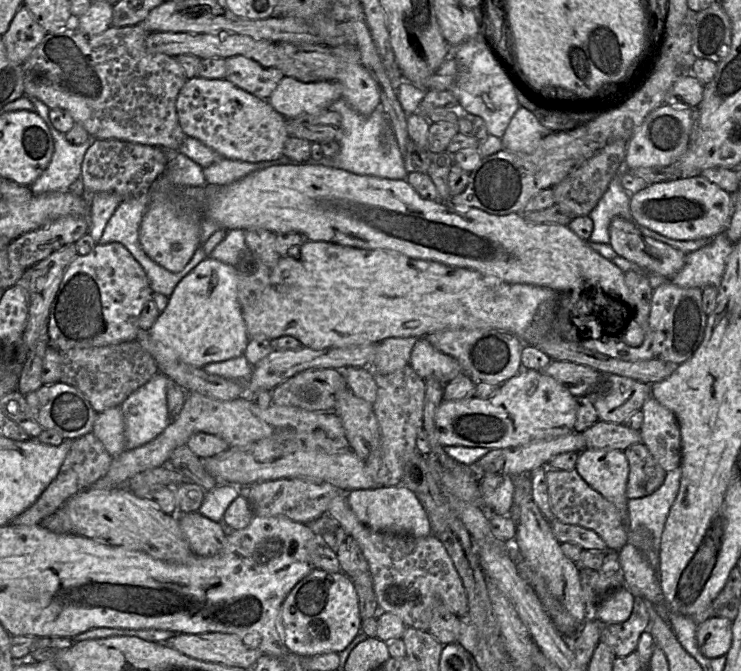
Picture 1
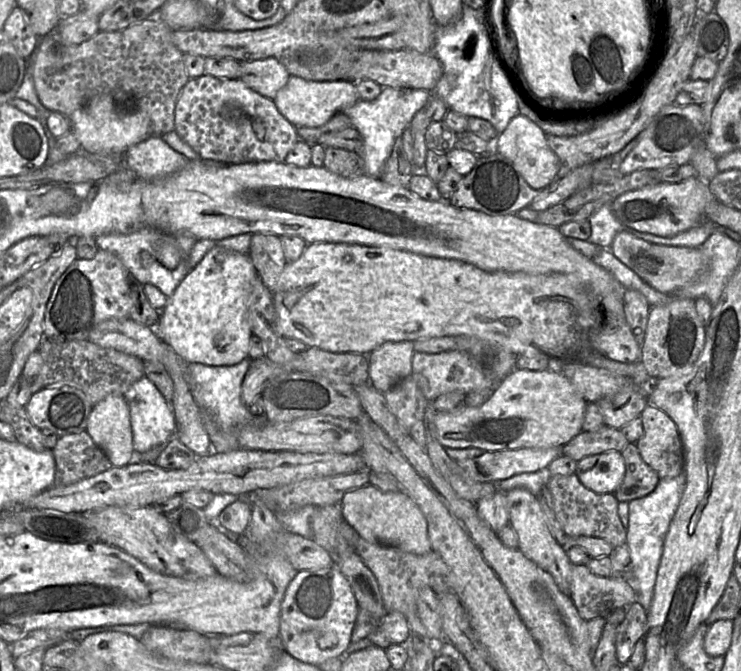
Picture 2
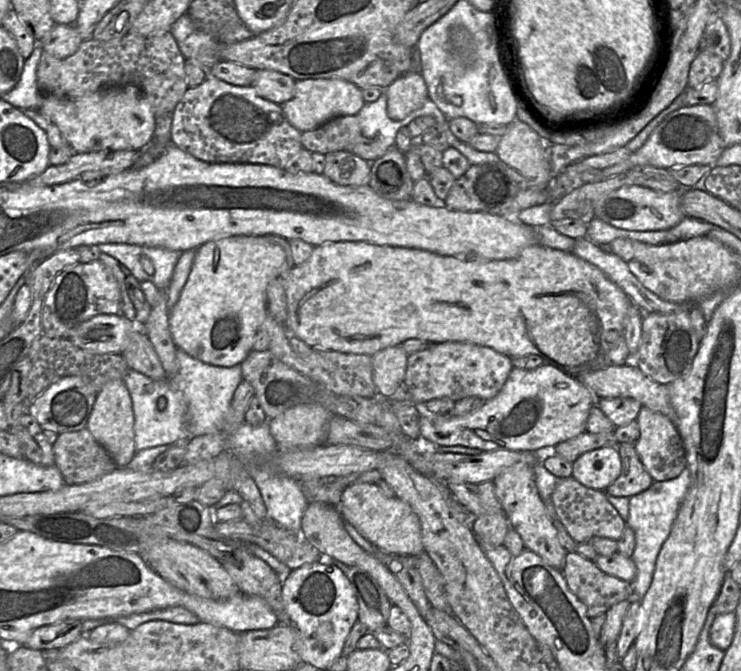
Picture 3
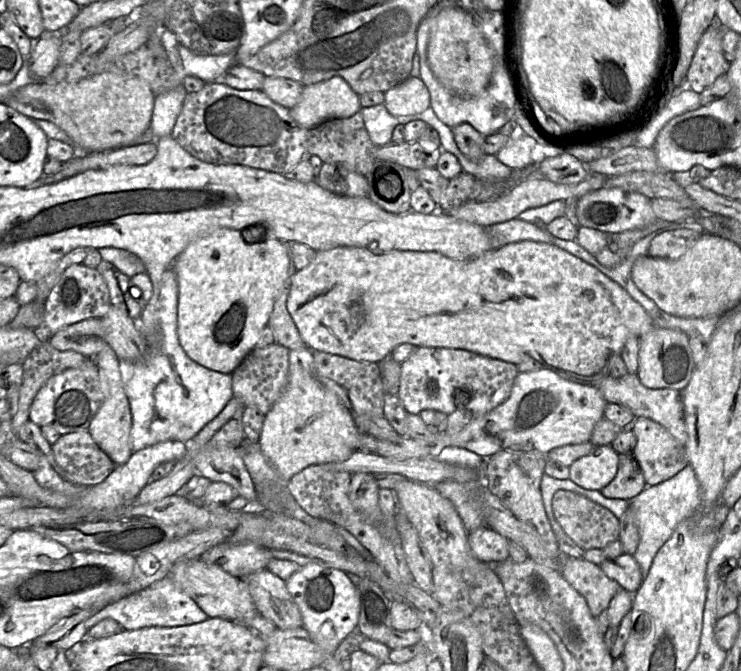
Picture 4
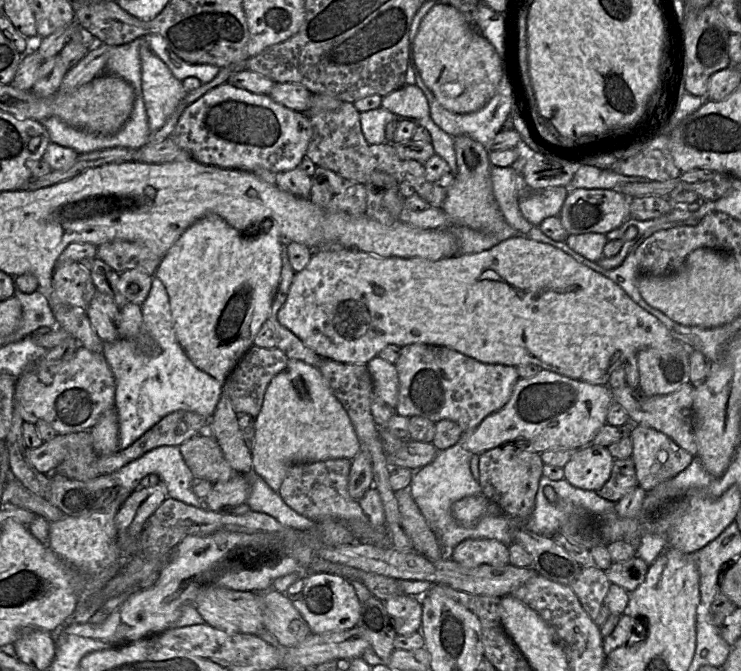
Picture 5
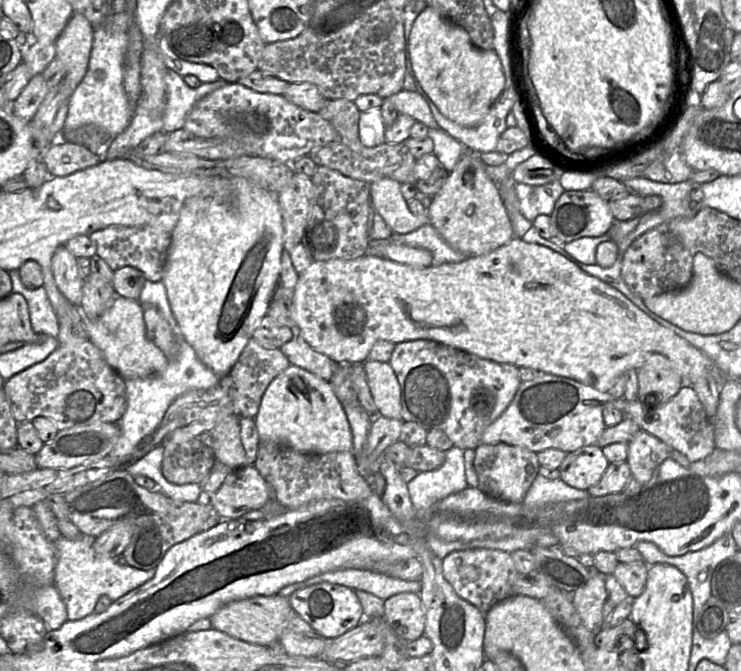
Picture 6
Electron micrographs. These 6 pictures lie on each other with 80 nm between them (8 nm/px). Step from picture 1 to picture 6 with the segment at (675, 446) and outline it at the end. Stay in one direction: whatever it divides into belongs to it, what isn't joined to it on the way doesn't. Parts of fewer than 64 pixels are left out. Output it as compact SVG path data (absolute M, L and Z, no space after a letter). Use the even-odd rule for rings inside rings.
M640 430L628 444L628 463L632 476L642 485L653 476L658 465L672 460L682 467L689 467L689 459L677 449L652 434Z

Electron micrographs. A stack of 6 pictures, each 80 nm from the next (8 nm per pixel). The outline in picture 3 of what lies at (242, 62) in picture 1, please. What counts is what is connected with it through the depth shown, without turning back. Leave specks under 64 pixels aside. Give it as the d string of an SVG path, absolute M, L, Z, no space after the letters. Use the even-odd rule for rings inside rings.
M257 69L253 87L263 98L282 105L294 96L296 80L292 77L267 69Z

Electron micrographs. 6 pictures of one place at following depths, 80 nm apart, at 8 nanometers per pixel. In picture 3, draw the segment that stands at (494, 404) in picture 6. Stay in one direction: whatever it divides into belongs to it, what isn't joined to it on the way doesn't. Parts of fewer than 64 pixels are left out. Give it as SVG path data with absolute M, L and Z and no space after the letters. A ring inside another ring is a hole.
M444 342L408 355L403 385L410 402L420 407L442 397L455 402L465 397L487 401L499 393L513 367L510 357L490 347L469 342Z

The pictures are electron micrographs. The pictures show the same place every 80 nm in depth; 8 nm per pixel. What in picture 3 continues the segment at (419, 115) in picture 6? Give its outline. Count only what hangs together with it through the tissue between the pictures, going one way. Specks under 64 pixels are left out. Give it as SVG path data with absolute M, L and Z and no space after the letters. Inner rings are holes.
M409 72L396 79L385 89L387 114L392 120L402 120L412 111L423 106L429 98L423 76Z

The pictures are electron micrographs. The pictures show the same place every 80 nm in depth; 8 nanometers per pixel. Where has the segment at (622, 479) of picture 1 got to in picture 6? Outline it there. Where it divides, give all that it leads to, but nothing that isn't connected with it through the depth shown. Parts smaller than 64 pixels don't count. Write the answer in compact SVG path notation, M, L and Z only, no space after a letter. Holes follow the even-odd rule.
M598 444L583 446L566 454L558 468L560 479L569 486L587 490L600 481L609 463Z

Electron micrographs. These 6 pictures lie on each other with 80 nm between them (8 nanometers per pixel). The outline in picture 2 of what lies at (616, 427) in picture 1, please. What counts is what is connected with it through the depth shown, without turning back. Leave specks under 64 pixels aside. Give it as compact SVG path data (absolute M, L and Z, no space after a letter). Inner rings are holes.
M603 425L593 431L581 431L561 448L561 454L579 461L585 456L607 451L622 451L629 442L620 429Z

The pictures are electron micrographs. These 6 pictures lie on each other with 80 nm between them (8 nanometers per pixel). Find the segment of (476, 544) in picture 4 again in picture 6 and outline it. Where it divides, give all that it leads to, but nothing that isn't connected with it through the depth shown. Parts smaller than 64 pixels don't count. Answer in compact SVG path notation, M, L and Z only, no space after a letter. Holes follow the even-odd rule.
M486 548L453 551L442 559L442 567L443 567L443 575L445 579L447 580L448 583L451 584L455 592L461 598L465 599L466 601L476 606L476 608L479 609L482 613L486 613L488 610L491 609L492 606L494 606L496 603L500 601L503 601L512 596L518 596L514 594L514 581L519 572L516 570L511 554L509 554L508 552L497 550L497 549L486 549Z

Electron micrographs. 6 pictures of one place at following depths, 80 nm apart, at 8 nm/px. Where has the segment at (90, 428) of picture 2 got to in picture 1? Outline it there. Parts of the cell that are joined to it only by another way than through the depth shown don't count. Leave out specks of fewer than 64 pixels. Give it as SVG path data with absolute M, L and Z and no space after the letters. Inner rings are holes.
M119 406L98 413L91 433L103 444L112 458L121 454L125 447L125 424Z

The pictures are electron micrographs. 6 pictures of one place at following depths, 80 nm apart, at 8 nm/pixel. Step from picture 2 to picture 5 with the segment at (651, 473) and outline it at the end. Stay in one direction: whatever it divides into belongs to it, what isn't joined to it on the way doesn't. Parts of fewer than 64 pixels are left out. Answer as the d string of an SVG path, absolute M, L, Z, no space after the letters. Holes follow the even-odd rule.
M632 458L615 459L609 479L596 493L600 497L617 502L637 486L638 480Z

